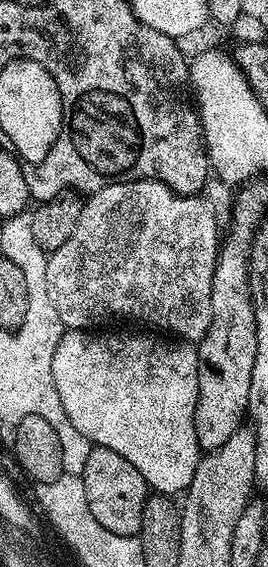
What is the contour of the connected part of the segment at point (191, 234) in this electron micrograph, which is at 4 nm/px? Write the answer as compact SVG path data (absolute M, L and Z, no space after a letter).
M151 177L115 181L91 194L84 201L74 235L62 247L51 250L48 258L48 286L62 323L68 329L92 331L121 317L124 321L145 321L145 326L199 343L212 322L212 284L222 244L216 218L218 212L205 196L176 193Z

